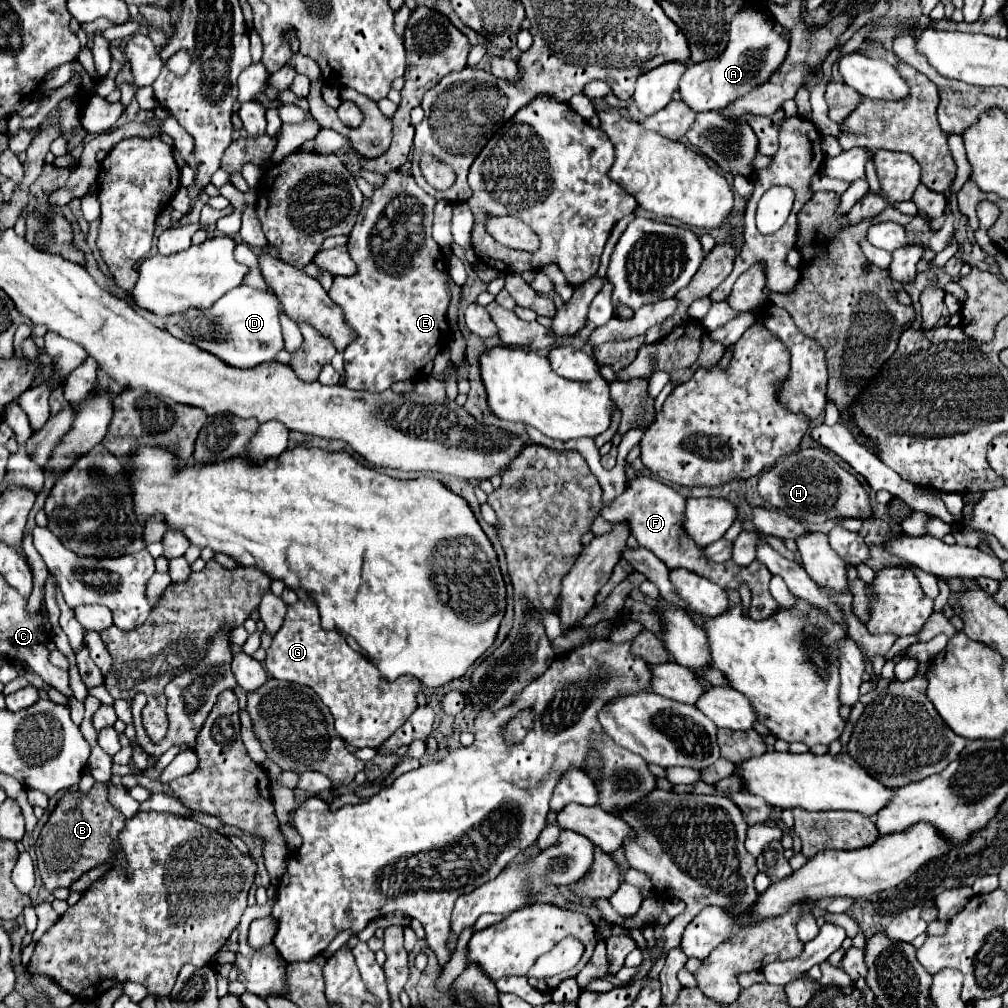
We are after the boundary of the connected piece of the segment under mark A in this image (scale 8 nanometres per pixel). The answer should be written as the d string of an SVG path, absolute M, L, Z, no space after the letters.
M754 5L740 7L730 21L730 39L726 49L710 61L700 61L688 67L680 79L682 101L694 111L724 111L736 99L746 97L752 89L764 85L786 61L790 39L786 33L776 31L774 15L770 9Z

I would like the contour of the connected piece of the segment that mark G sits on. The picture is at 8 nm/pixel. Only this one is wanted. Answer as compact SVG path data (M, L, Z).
M312 599L288 605L286 619L266 651L264 665L274 679L312 687L334 715L336 733L344 739L344 743L358 749L378 749L418 707L416 697L420 691L420 681L412 675L402 675L396 681L386 683L364 655L348 647L342 635L320 627L318 607Z

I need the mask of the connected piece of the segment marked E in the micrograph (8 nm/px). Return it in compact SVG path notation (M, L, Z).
M400 169L388 171L384 183L374 187L372 197L364 199L354 231L350 233L348 251L358 269L350 277L334 277L328 291L330 299L342 309L344 323L354 331L354 339L344 349L344 385L364 391L386 391L396 381L420 381L432 371L436 353L448 343L450 327L446 311L452 299L448 287L446 257L432 237L432 217L436 199L428 195L410 173Z

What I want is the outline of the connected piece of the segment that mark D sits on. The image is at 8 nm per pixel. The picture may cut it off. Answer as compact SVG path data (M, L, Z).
M240 285L220 297L210 309L190 309L184 315L172 315L166 319L166 331L180 337L186 343L196 343L200 349L216 355L234 367L254 367L266 361L274 361L284 349L280 331L282 303L272 289L254 289Z

